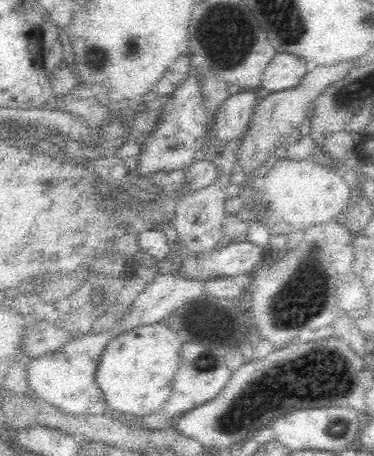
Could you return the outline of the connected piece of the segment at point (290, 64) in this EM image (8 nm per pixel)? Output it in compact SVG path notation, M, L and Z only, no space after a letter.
M277 52L261 75L259 91L267 94L290 90L305 78L309 69L308 62L301 57Z

